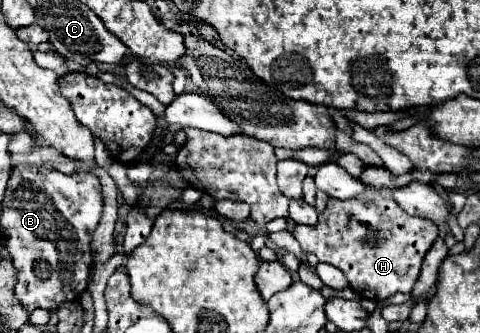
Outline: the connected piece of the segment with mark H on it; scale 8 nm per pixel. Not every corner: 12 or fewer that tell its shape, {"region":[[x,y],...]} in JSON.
{"region":[[388,191],[330,197],[304,253],[376,303],[412,291],[438,239]]}

